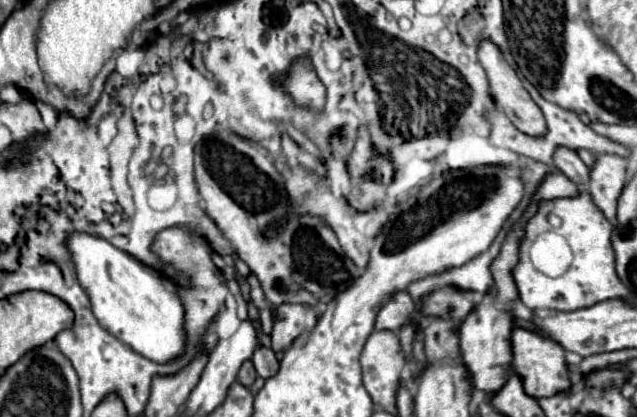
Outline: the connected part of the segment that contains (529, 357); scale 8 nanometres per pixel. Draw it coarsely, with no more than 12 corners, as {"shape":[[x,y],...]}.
{"shape":[[514,329],[512,369],[524,391],[550,397],[570,387],[564,349]]}

